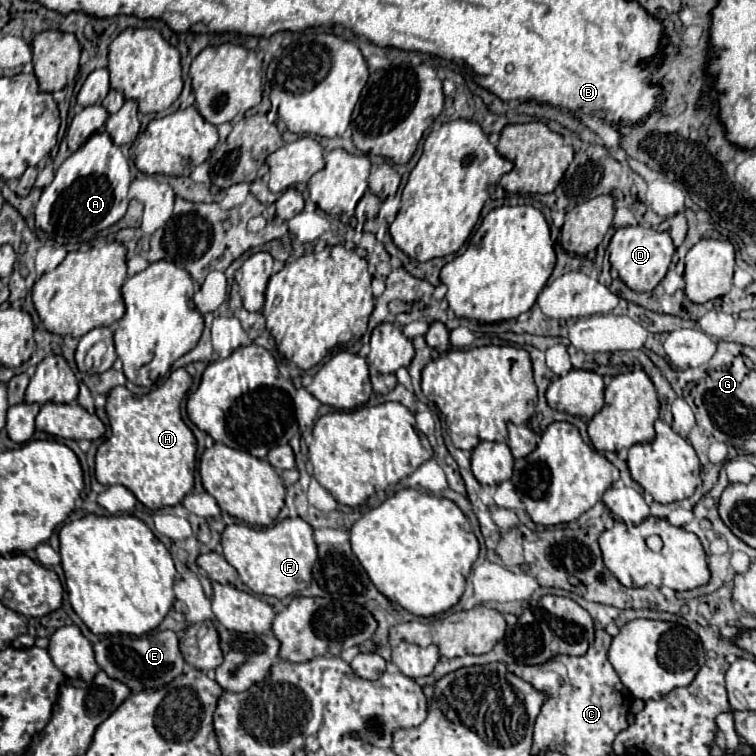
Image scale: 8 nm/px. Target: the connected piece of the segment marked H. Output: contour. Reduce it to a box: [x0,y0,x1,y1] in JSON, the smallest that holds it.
[96,367,196,509]

